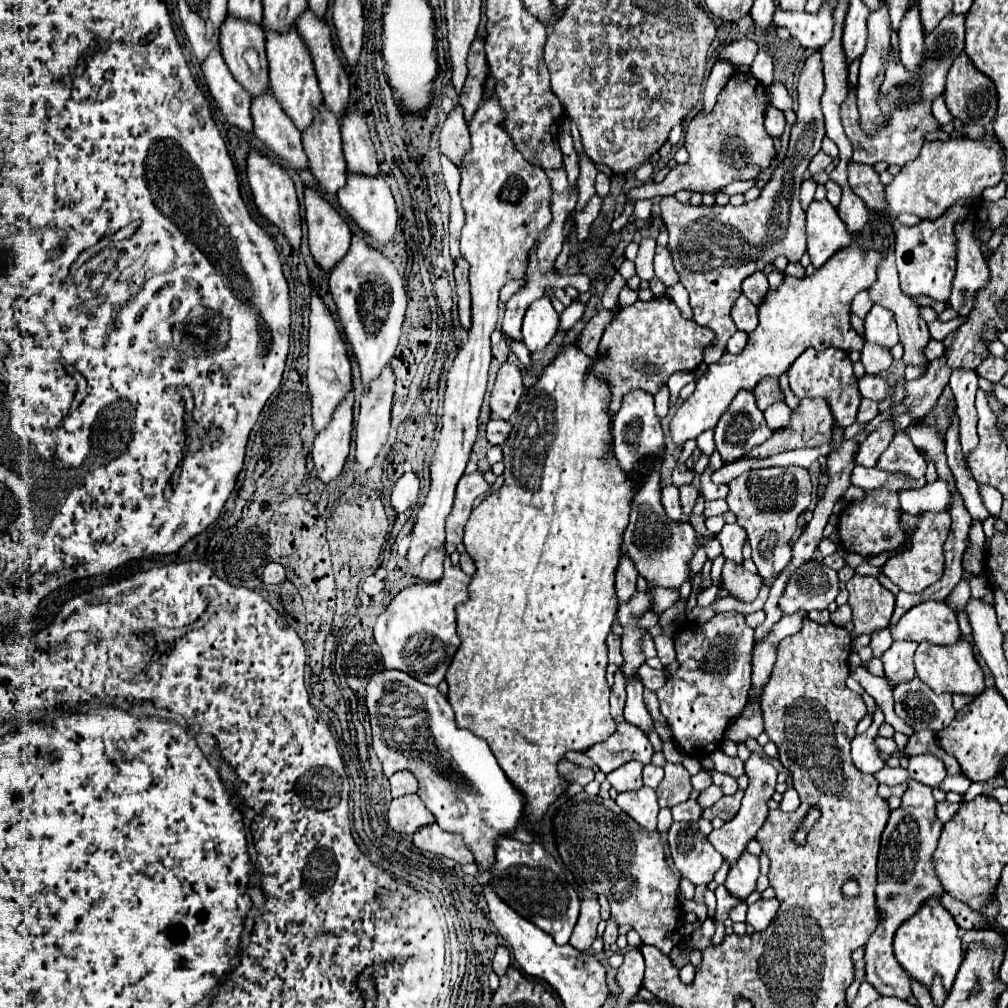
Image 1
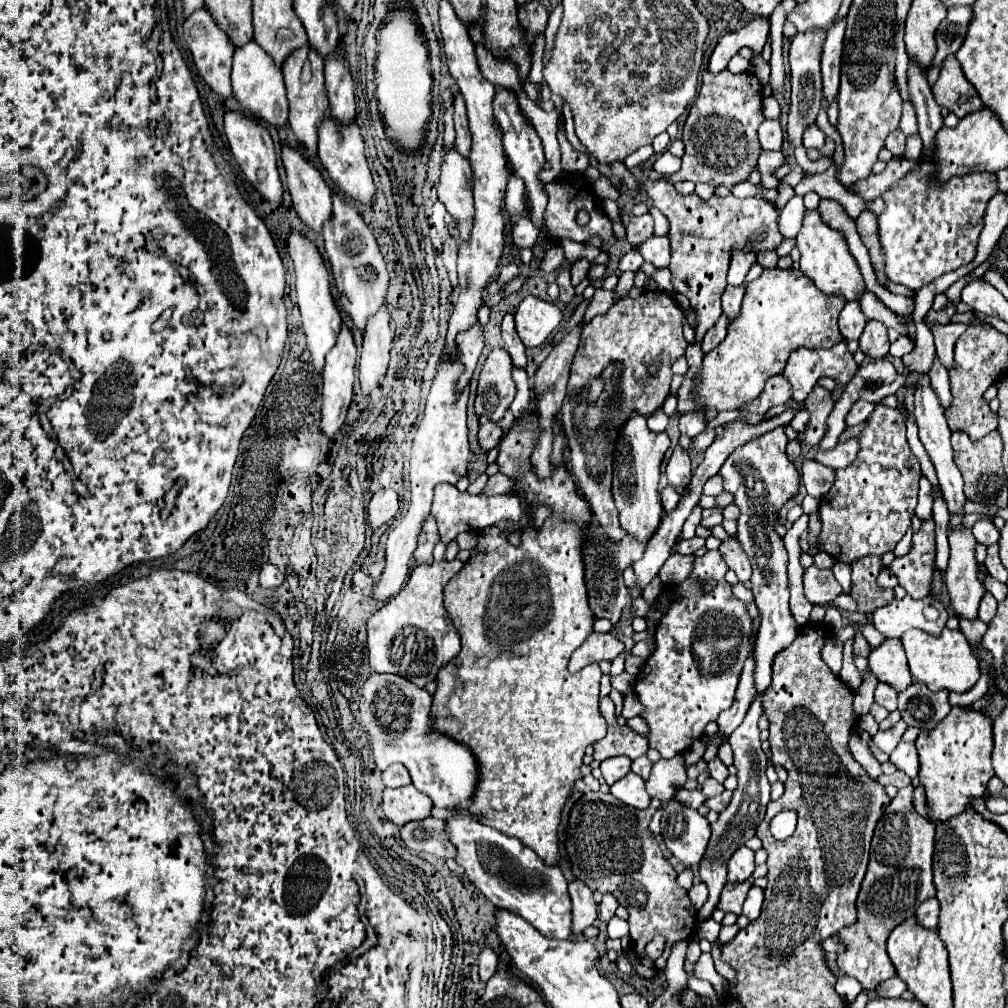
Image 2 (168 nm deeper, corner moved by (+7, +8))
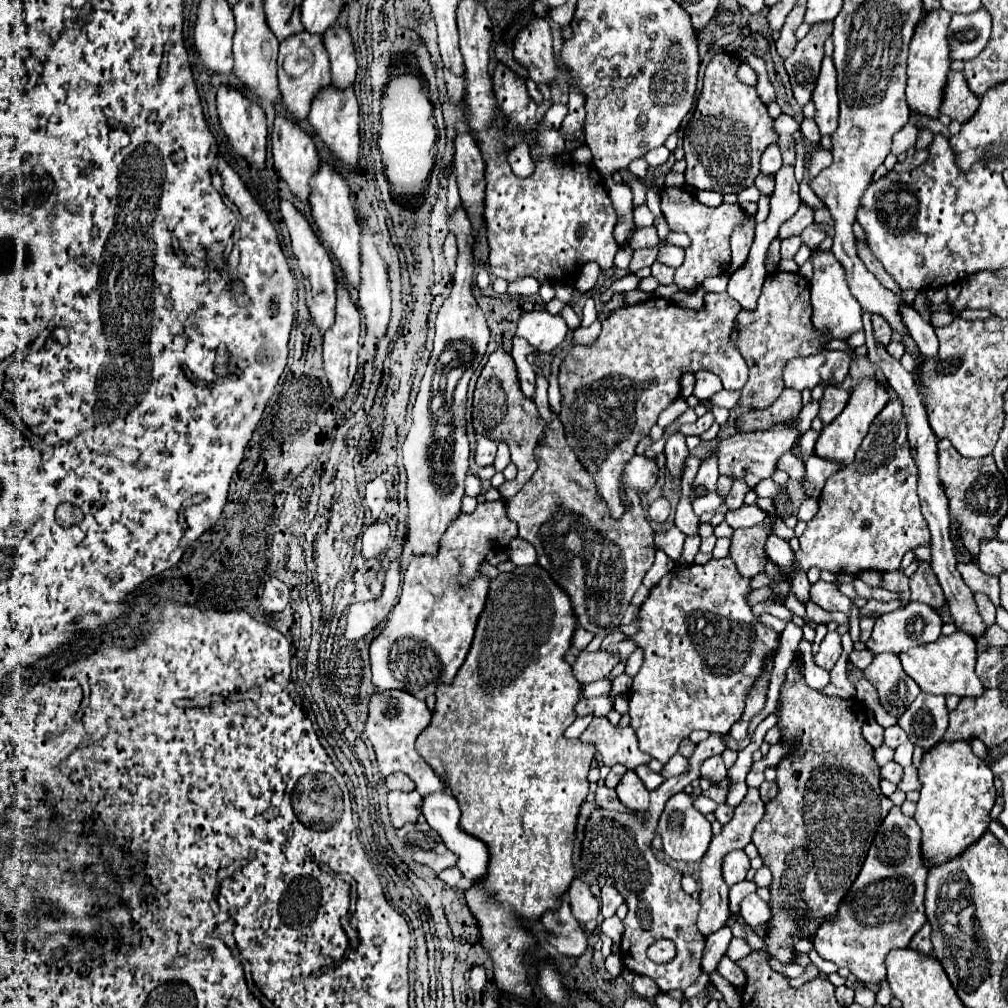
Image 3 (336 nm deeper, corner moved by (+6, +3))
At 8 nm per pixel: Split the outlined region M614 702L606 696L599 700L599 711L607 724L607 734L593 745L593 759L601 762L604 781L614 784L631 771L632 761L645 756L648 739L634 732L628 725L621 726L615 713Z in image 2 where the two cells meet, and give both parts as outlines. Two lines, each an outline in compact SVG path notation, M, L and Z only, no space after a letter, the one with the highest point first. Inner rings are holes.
M609 696L599 700L599 711L607 724L607 734L593 745L593 759L602 762L613 756L624 755L633 761L645 756L649 749L648 739L628 725L618 724L614 705Z
M613 756L613 758L607 758L600 764L600 770L602 771L602 776L604 781L609 785L614 784L617 780L620 780L631 771L632 761L628 757Z

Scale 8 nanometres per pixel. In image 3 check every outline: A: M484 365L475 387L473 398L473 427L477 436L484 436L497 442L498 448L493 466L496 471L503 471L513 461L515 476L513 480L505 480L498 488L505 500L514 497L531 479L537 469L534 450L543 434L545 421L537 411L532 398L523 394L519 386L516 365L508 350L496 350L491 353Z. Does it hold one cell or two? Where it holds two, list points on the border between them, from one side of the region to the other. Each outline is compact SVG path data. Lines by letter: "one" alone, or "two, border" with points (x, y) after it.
A: two, border (497, 442), (502, 439), (508, 445), (510, 461)

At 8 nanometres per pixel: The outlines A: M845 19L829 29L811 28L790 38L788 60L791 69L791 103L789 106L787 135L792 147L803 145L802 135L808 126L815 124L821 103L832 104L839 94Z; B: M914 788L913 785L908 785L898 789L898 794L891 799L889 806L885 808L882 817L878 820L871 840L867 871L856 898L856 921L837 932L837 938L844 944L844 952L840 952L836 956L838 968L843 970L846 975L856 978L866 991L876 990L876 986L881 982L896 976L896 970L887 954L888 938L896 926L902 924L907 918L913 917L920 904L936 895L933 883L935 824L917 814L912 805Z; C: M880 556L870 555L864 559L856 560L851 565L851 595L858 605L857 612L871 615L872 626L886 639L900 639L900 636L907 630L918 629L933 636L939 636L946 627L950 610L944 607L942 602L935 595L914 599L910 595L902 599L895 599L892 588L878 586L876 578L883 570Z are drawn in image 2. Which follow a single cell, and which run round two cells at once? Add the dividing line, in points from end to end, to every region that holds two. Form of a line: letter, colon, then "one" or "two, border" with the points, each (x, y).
A: two, border (827, 29), (820, 54), (822, 85), (820, 91), (824, 101)
B: one
C: two, border (895, 599), (877, 607), (870, 614)

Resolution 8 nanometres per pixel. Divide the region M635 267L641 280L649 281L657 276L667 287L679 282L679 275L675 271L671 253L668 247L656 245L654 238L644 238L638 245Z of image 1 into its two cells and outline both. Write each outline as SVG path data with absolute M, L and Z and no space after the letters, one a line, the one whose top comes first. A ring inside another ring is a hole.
M644 238L638 245L637 256L635 257L635 267L641 280L649 281L654 274L654 253L656 250L656 240L654 238Z
M656 245L654 253L654 274L667 287L674 286L679 282L679 275L675 271L668 247Z

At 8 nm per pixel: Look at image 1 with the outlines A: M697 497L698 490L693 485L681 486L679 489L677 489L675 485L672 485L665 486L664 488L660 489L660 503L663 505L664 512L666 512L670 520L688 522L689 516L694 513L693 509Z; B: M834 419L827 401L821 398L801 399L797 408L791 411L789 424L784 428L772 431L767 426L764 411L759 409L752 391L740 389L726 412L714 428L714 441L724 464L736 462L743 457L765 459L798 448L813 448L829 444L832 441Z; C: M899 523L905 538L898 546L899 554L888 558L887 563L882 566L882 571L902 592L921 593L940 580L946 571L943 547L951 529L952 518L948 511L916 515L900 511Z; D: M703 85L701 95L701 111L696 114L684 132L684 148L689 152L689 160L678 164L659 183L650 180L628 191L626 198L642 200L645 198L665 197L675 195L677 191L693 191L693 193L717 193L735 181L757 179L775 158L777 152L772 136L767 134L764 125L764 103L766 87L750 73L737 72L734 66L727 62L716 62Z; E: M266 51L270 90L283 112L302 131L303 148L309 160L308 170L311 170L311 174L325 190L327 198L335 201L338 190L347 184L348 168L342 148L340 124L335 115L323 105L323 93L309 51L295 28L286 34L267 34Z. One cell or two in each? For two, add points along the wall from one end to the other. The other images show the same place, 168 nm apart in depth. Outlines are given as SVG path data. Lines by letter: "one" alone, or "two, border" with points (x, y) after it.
A: two, border (679, 489), (680, 505), (681, 520)
B: two, border (772, 431), (763, 443), (752, 447), (746, 453), (747, 456)
C: one
D: two, border (735, 70), (716, 95), (716, 101), (711, 110), (708, 113), (700, 114)
E: two, border (322, 104), (313, 122), (301, 130)

